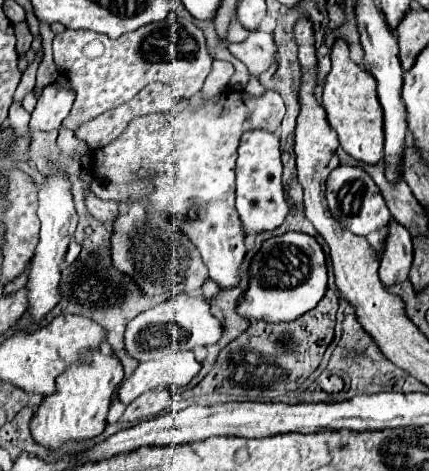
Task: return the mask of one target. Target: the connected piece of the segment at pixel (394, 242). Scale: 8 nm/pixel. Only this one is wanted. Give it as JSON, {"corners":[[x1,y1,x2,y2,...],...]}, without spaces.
{"corners":[[389,222,389,236,385,242,385,252,381,256,379,278,385,288,407,280,413,262,411,234,397,222]]}

